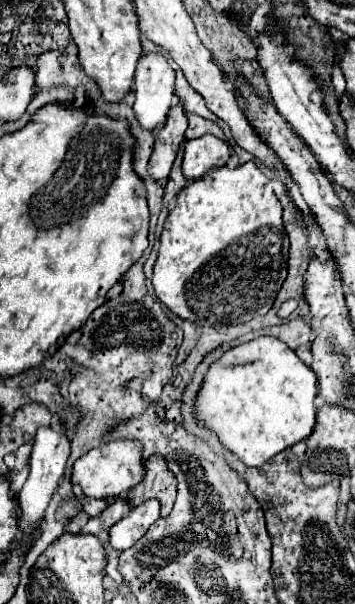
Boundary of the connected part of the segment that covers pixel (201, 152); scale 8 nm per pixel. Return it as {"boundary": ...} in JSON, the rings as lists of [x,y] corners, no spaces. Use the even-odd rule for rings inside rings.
{"boundary":[[[214,135],[190,139],[184,145],[184,163],[182,163],[184,177],[188,181],[194,181],[212,167],[224,167],[228,157],[230,157],[228,145]]]}

